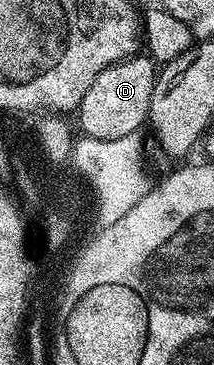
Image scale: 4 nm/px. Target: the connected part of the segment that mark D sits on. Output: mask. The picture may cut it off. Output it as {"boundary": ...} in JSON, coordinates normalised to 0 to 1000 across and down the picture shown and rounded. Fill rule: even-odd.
{"boundary":[[[645,145],[481,189],[481,200],[463,200],[444,222],[425,222],[425,244],[407,244],[379,279],[379,359],[425,378],[481,381],[654,362],[696,323],[696,290],[738,203],[738,186],[678,145]]]}

